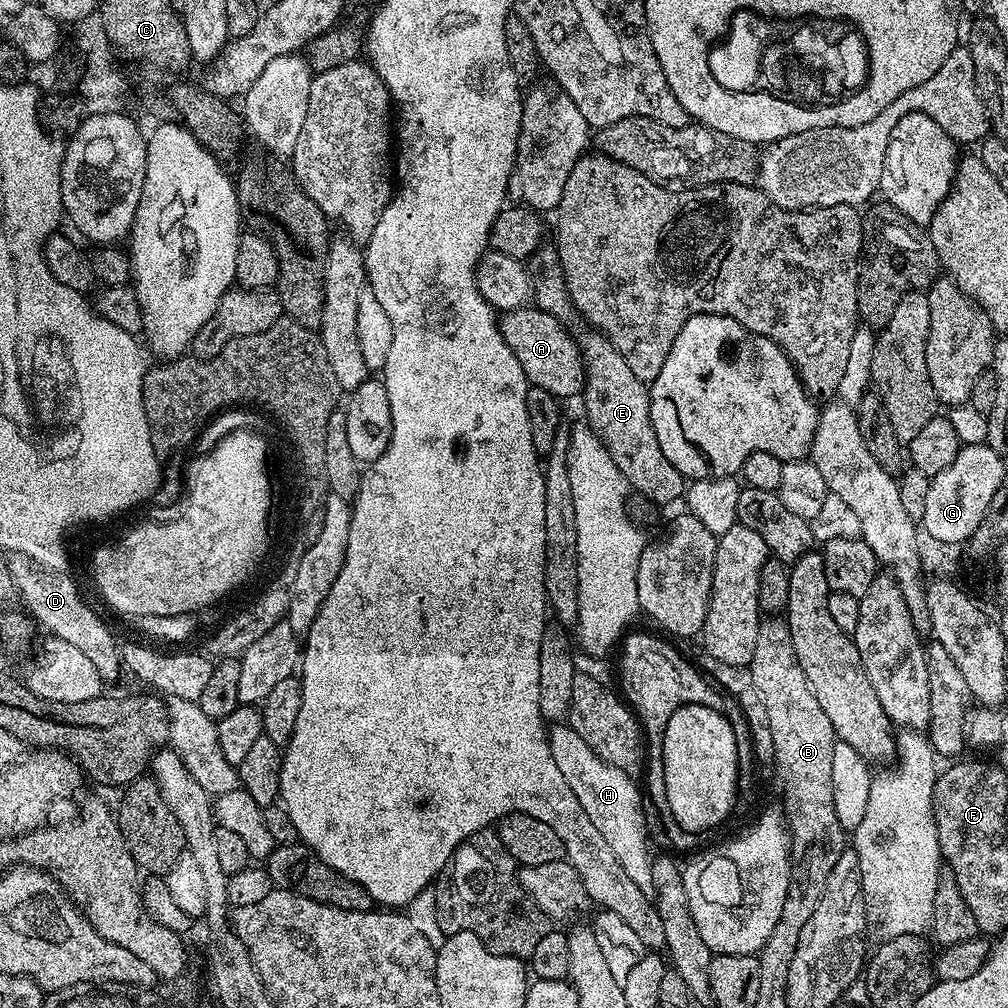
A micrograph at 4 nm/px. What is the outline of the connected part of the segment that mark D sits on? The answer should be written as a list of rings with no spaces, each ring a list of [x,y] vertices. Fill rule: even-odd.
[[[16,554],[9,559],[8,569],[12,575],[12,586],[17,597],[24,599],[23,607],[37,625],[45,628],[45,633],[70,642],[77,650],[82,650],[94,666],[98,666],[101,681],[116,680],[122,673],[122,652],[116,648],[116,640],[104,620],[84,601],[80,588],[68,576],[59,576],[59,571],[45,570],[23,556]]]

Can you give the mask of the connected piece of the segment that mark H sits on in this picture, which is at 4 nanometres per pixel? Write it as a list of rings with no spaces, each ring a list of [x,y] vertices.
[[[556,722],[551,725],[548,732],[548,745],[550,754],[554,754],[554,763],[557,764],[558,770],[562,770],[567,784],[570,785],[570,790],[574,790],[574,798],[578,798],[578,802],[582,802],[582,810],[586,810],[590,822],[594,822],[594,827],[601,832],[602,838],[606,838],[606,846],[610,846],[614,858],[618,858],[618,866],[622,866],[622,870],[626,870],[626,878],[630,878],[630,882],[634,882],[634,886],[638,886],[638,890],[651,893],[653,891],[652,861],[654,852],[648,849],[648,820],[644,817],[646,800],[641,789],[640,792],[636,789],[636,784],[632,781],[635,779],[622,769],[615,768],[602,758],[598,758],[598,754],[594,754],[594,750],[590,750],[590,746],[586,746],[586,742],[567,722]]]

